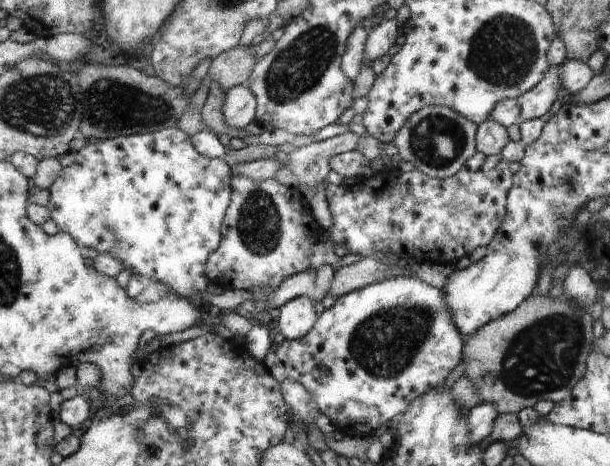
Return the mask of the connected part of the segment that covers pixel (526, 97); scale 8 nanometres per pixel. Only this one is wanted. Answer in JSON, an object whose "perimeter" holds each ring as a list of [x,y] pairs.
{"perimeter":[[[551,67],[533,89],[516,98],[521,107],[520,122],[542,118],[552,108],[558,99],[558,90],[562,87],[557,68]]]}

